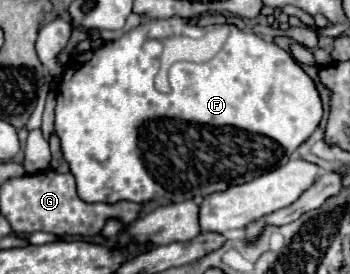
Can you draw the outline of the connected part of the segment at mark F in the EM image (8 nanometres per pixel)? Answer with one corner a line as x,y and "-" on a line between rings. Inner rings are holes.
172,16
168,20
156,20
156,18
146,20
140,26
126,32
122,38
106,42
104,46
100,46
96,50
74,54
70,58
70,62
68,62
64,74
62,74
58,94
56,94
56,100
58,100
58,104
56,104
56,134
58,134
58,138
62,138
64,158
70,164
70,170
76,178
78,196
84,202
110,202
112,204
112,202
118,202
118,200
130,200
130,202
158,200
162,204
170,204
170,202
184,202
184,200
200,200
200,198
208,196
208,192
220,192
220,190
228,188
228,184
244,184
248,180
254,180
256,176
262,176
264,172
270,172
272,168
278,168
280,164
286,164
288,156
316,130
316,126
322,118
322,102
320,102
320,96
314,88
314,82
296,64
292,54
282,50
274,42
262,40
260,36
256,36
252,32
244,32
244,30
232,26
232,24
226,24
226,26
228,26
228,38
226,38
222,50
218,52
218,56
214,56
212,60
202,62
202,64
196,64
196,62
176,62
176,64
172,64
172,68
168,70
168,82
172,82
172,90
168,94
162,94
154,88
156,52
160,52
160,44
164,42
164,38
178,36
178,34
200,38
208,30
208,28
192,26
186,18

